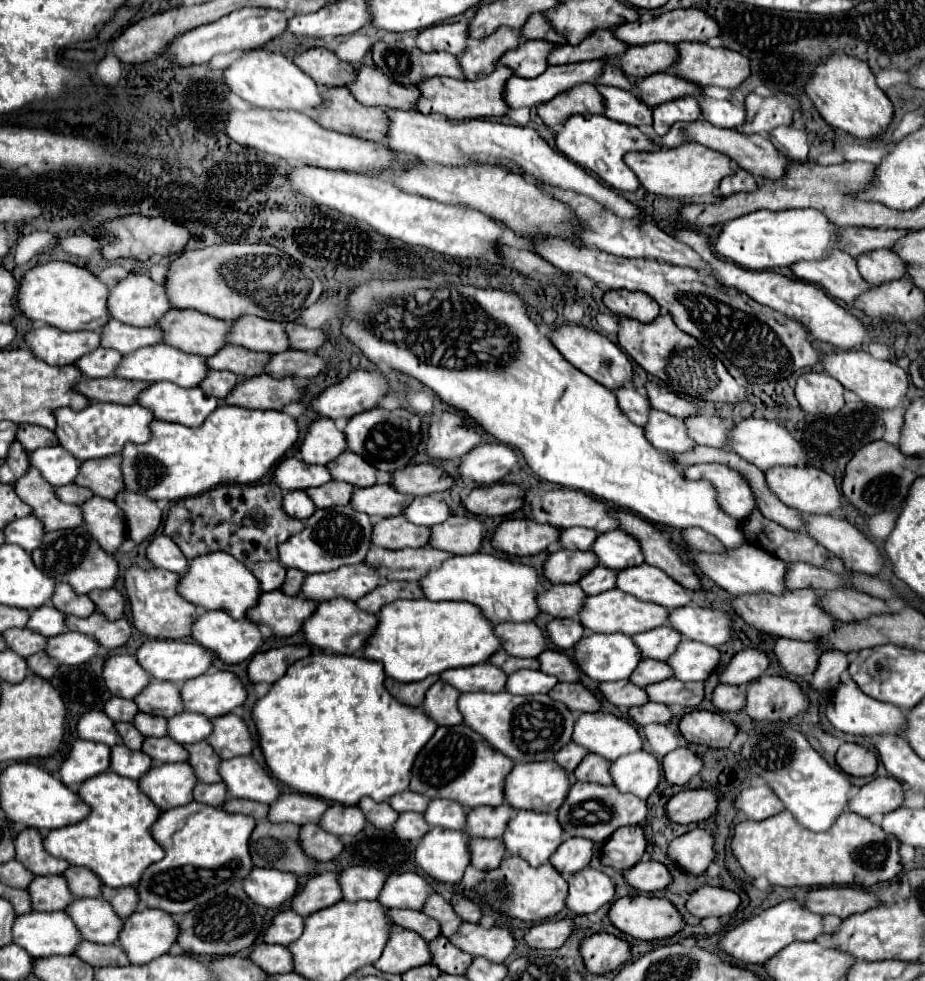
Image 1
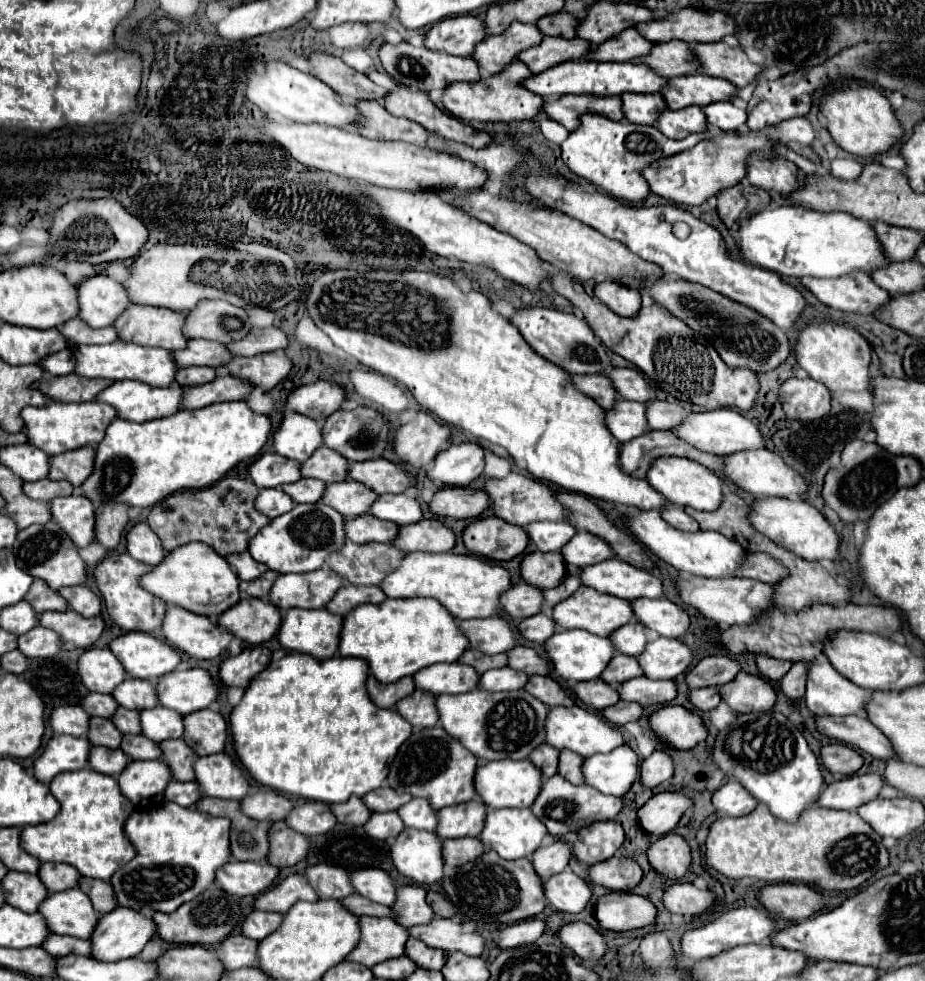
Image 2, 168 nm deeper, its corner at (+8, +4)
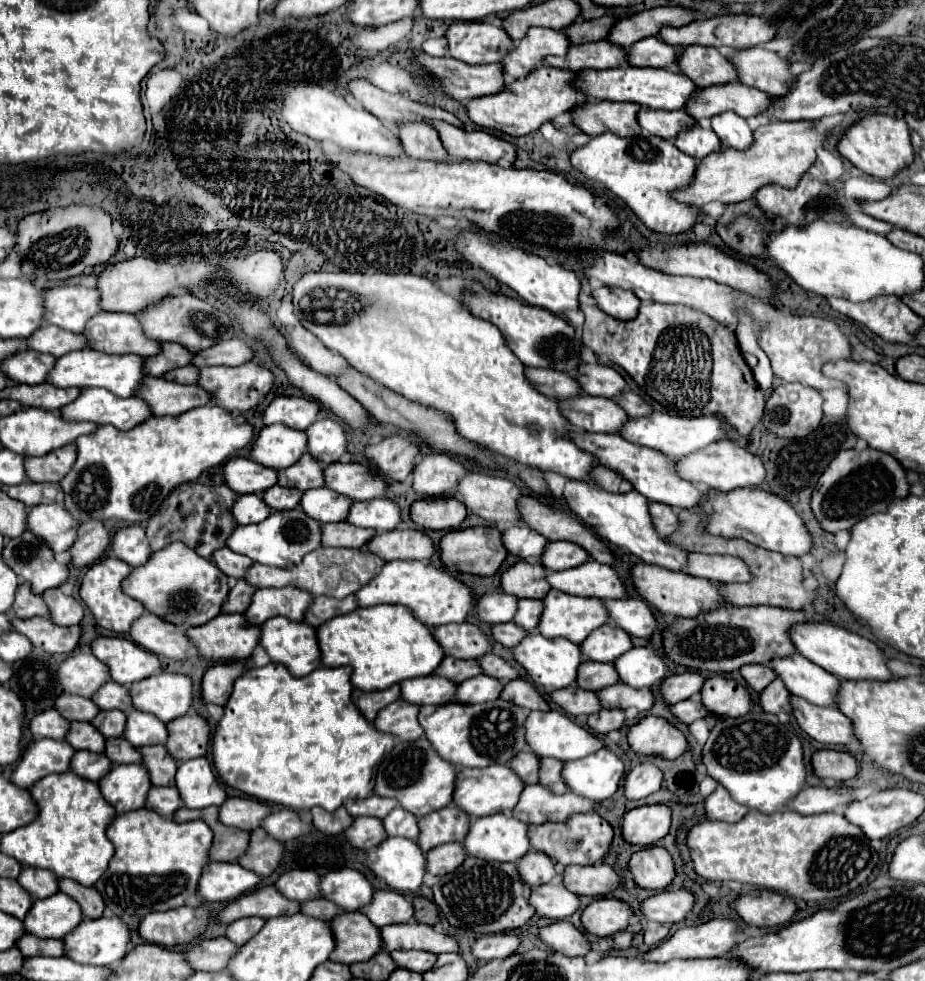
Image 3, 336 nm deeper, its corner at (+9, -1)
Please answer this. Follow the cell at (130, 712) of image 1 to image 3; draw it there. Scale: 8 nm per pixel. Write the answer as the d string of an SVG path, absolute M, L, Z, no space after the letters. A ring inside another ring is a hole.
M62 694L56 700L54 708L68 720L86 720L86 722L92 722L100 712L100 708L90 698L74 694Z

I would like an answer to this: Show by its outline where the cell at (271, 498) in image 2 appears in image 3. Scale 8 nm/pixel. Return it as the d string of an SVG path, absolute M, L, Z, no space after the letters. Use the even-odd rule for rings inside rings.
M246 494L238 496L234 506L234 518L238 524L252 524L266 520L272 514L272 508L264 502L260 494Z

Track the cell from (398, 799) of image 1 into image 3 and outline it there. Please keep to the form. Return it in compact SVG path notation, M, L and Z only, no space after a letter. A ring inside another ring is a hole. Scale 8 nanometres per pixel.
M370 794L364 800L348 800L344 802L346 810L356 818L356 816L374 816L374 818L386 818L390 810L394 810L398 806L396 800L392 798L384 798L378 794Z

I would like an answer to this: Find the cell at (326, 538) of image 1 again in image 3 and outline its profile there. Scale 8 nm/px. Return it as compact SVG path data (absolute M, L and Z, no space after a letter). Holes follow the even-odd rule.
M302 508L294 510L282 510L272 512L264 522L238 526L232 532L232 538L228 538L228 548L252 558L258 564L274 566L274 568L292 568L302 562L302 558L308 552L314 552L322 546L322 524L308 514L304 514Z

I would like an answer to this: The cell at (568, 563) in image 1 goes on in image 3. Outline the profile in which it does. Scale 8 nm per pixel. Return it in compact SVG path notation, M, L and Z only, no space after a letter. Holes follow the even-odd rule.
M520 560L502 574L502 588L518 598L544 598L552 588L546 580L546 574L548 570L540 562L530 564Z

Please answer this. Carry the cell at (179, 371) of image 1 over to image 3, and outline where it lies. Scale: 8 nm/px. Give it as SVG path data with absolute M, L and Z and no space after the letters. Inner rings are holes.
M78 350L72 354L64 354L64 358L56 360L56 368L52 368L48 382L54 386L60 386L60 388L96 386L96 388L106 388L106 390L114 392L116 396L130 398L140 390L142 380L146 378L144 364L146 364L146 358L142 358L138 354L118 356L118 354L106 354L106 352L98 352L98 350Z

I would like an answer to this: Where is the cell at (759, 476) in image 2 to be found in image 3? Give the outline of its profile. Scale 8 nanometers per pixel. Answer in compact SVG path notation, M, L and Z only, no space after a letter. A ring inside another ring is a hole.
M732 440L714 442L708 450L698 450L688 458L678 460L678 474L700 488L714 488L720 492L730 492L736 488L760 488L766 482L766 468L760 456L750 454L746 448L738 446Z

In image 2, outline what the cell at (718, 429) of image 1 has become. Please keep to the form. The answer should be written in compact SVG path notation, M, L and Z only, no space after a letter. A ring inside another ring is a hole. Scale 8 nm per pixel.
M659 399L647 401L645 407L647 407L645 417L647 417L651 429L673 429L687 415L681 405L667 403L667 401L659 401Z

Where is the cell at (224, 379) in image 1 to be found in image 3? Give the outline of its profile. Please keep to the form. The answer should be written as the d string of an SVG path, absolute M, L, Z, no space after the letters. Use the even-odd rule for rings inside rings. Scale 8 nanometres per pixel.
M184 366L168 372L164 378L170 382L180 382L180 384L196 384L200 376L200 370L196 366Z

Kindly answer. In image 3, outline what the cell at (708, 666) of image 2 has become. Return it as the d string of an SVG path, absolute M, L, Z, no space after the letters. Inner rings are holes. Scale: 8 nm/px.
M684 672L684 674L674 674L662 680L662 694L668 704L676 704L680 700L686 700L694 694L698 694L704 686L706 678L700 672Z

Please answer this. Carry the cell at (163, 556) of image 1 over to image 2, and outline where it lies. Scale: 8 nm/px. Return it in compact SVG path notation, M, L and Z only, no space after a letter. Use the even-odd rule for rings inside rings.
M135 523L127 531L127 553L147 565L157 565L165 557L159 537L149 529L147 523Z

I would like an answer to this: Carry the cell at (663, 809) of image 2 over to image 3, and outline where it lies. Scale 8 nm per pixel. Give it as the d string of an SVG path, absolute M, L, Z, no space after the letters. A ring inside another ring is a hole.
M666 804L640 806L624 814L622 836L630 844L652 846L670 832L672 810Z

